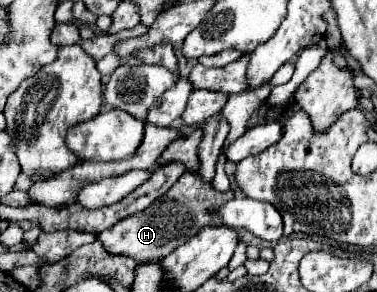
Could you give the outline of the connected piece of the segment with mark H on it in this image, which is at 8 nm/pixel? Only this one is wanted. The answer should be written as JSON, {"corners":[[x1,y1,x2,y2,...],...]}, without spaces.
{"corners":[[186,171,160,199,156,199,146,211,126,217,118,221,116,225,108,227,98,235,106,251,130,255,138,263,164,259,174,251,178,245,186,243,196,231,202,229,202,225,220,225,218,219,210,219,210,203,226,203,226,199,232,199,234,191,228,189,226,193,218,193,212,183,204,181,198,171]]}

